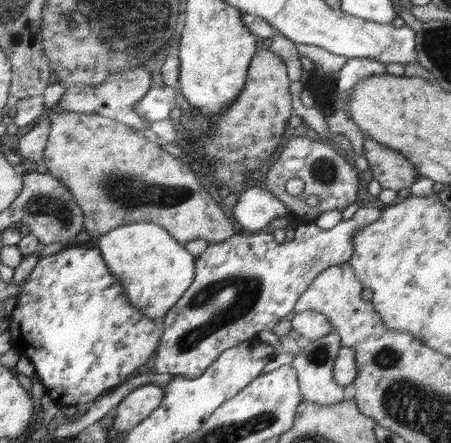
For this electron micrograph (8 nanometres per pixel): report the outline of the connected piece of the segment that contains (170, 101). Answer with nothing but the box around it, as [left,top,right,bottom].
[137,87,177,122]

